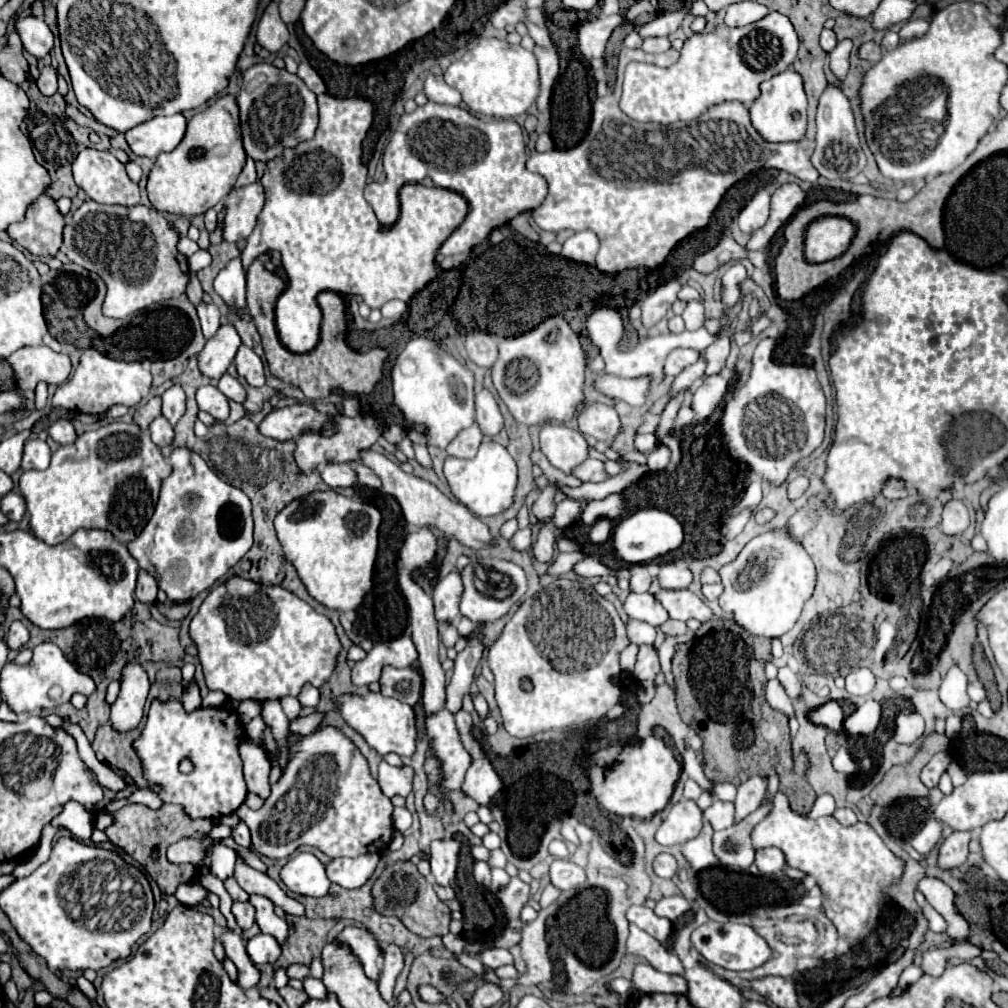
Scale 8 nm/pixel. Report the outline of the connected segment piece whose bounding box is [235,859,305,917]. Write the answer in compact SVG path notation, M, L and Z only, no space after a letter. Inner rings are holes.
M241 859L237 861L237 867L235 867L235 879L237 879L239 886L249 895L263 895L263 897L271 899L275 905L279 905L287 915L303 917L305 909L303 909L303 905L299 901L287 897L285 891L269 875L243 865Z

